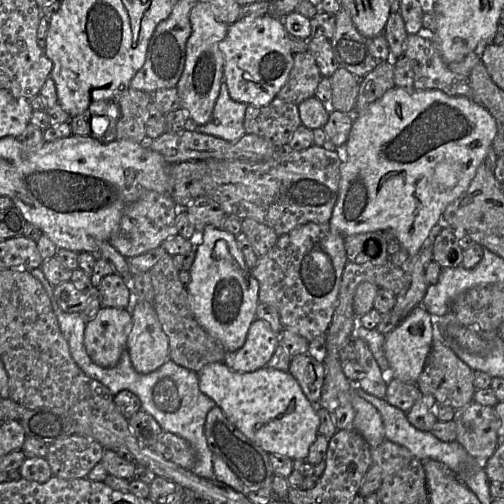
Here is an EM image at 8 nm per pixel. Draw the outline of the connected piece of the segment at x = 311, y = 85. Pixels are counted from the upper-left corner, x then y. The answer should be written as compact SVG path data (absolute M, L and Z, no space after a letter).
M309 52L294 54L293 67L277 98L298 105L314 97L322 78L315 58Z

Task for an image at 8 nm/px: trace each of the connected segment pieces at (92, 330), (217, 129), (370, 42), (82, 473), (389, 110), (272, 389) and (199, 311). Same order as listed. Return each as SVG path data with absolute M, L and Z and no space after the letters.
M101 308L85 327L85 348L90 358L102 367L116 366L126 350L132 325L127 309Z
M221 85L211 119L203 125L197 125L188 118L185 129L208 134L226 141L236 141L246 133L244 117L247 104L231 99L227 86Z
M344 7L336 14L336 29L330 41L339 67L359 79L380 64L392 62L385 36L368 38L362 35Z
M74 434L50 444L45 459L53 476L62 479L85 478L100 463L104 451L92 438Z
M394 87L387 91L380 99L370 104L365 110L354 116L351 131L345 145L340 147L342 165L340 167L339 193L328 224L332 230L344 238L350 235L391 231L400 244L401 249L414 257L424 242L430 236L435 225L442 223L442 215L446 207L465 192L478 167L484 162L497 133L494 117L481 104L466 96L449 96L437 89L416 90Z
M219 361L205 365L197 375L201 392L213 399L229 421L255 444L269 454L281 454L294 461L306 459L310 446L319 435L320 419L317 407L307 399L297 380L288 371L263 367L253 372L237 372Z
M206 226L201 232L201 242L195 249L195 259L189 270L190 281L186 286L190 307L197 322L225 349L239 350L245 343L249 327L256 319L259 301L259 283L246 265L236 242L236 236L220 228Z

